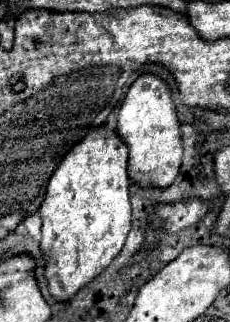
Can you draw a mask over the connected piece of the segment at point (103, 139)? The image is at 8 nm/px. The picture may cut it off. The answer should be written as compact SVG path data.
M106 125L88 133L70 153L62 159L54 175L50 177L46 199L38 209L42 217L42 257L44 277L54 301L70 301L82 287L104 271L112 259L122 251L126 235L130 231L130 177L128 177L128 147L116 131L108 131Z

